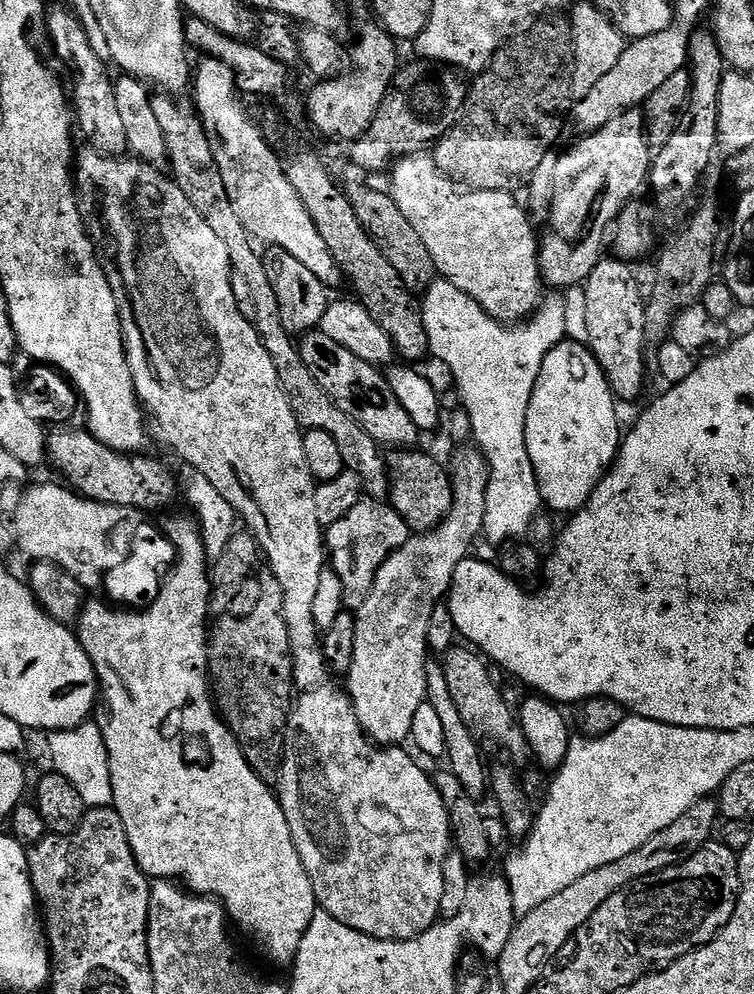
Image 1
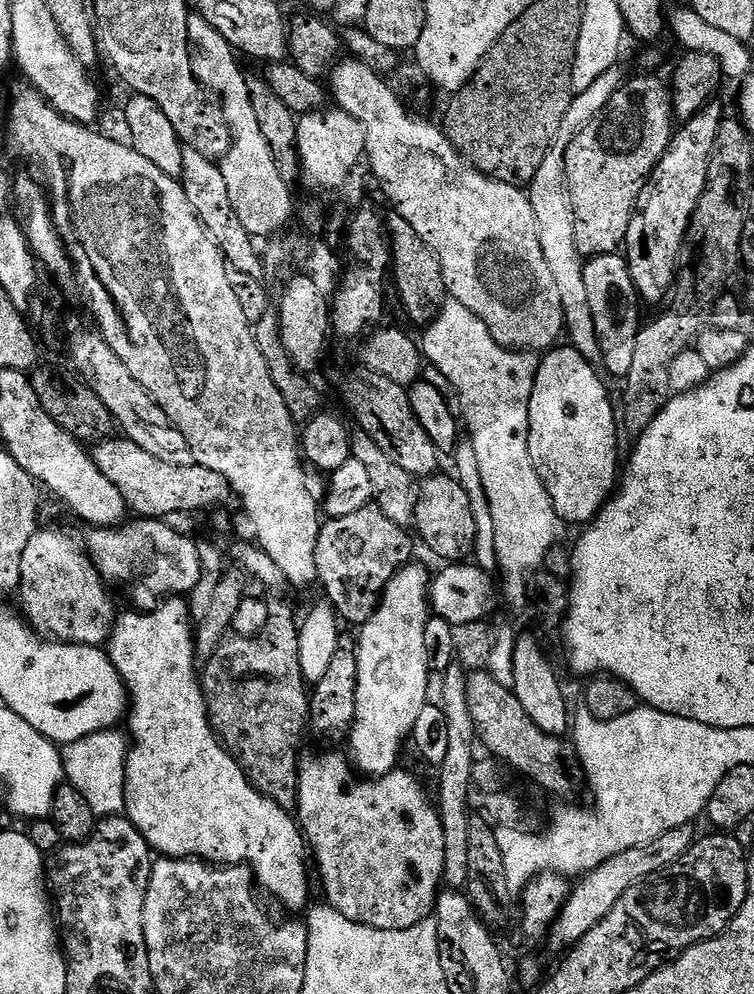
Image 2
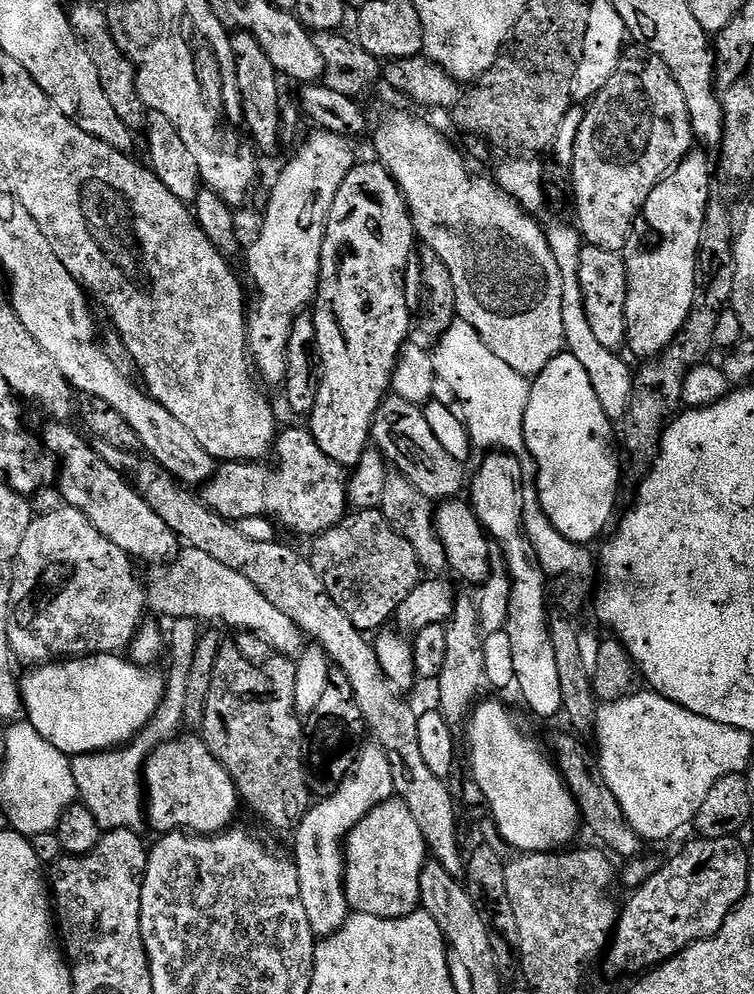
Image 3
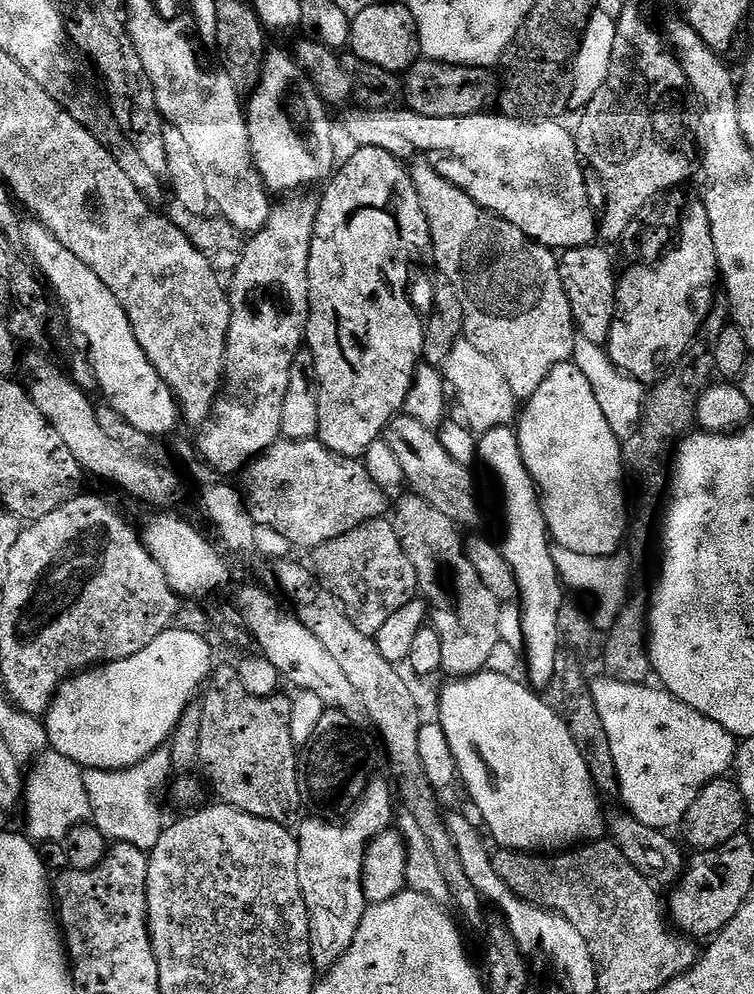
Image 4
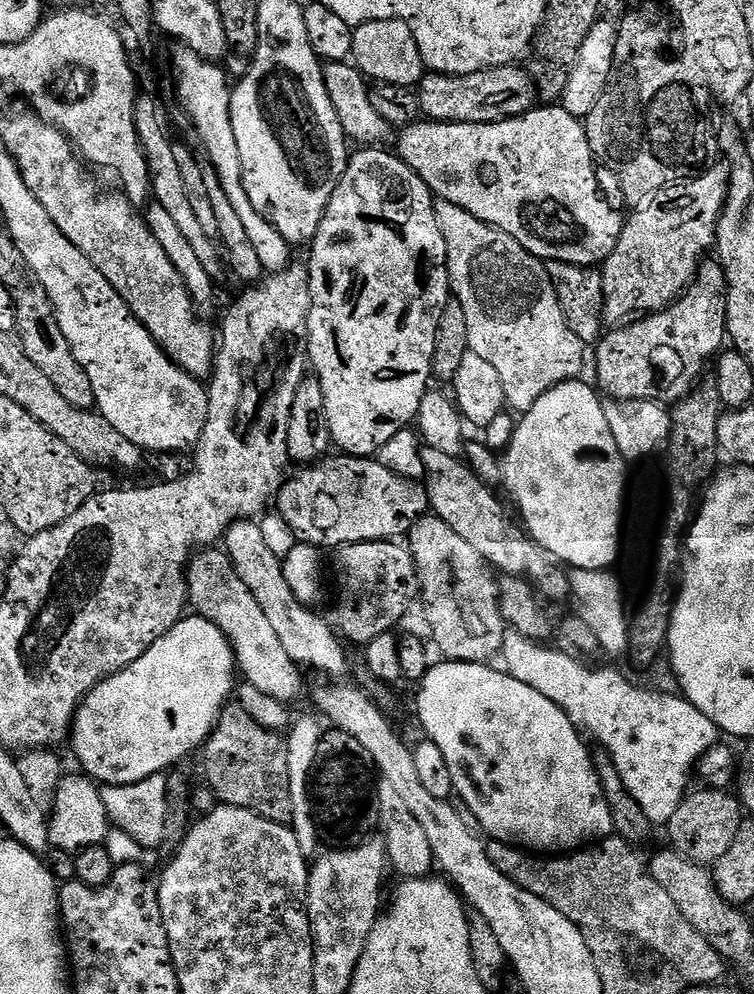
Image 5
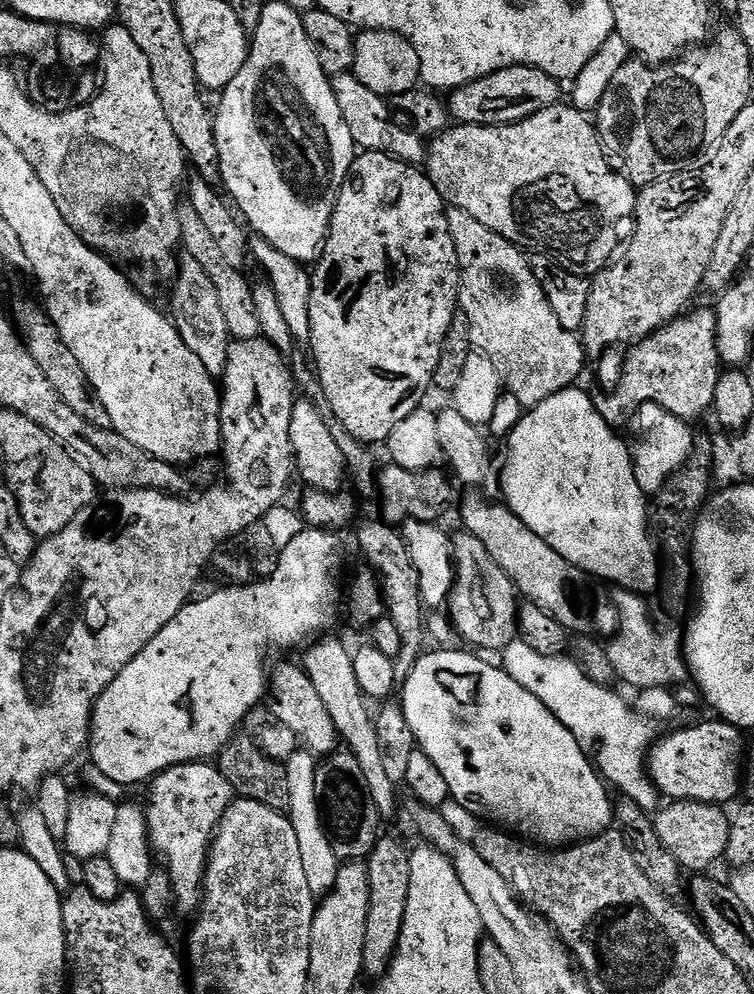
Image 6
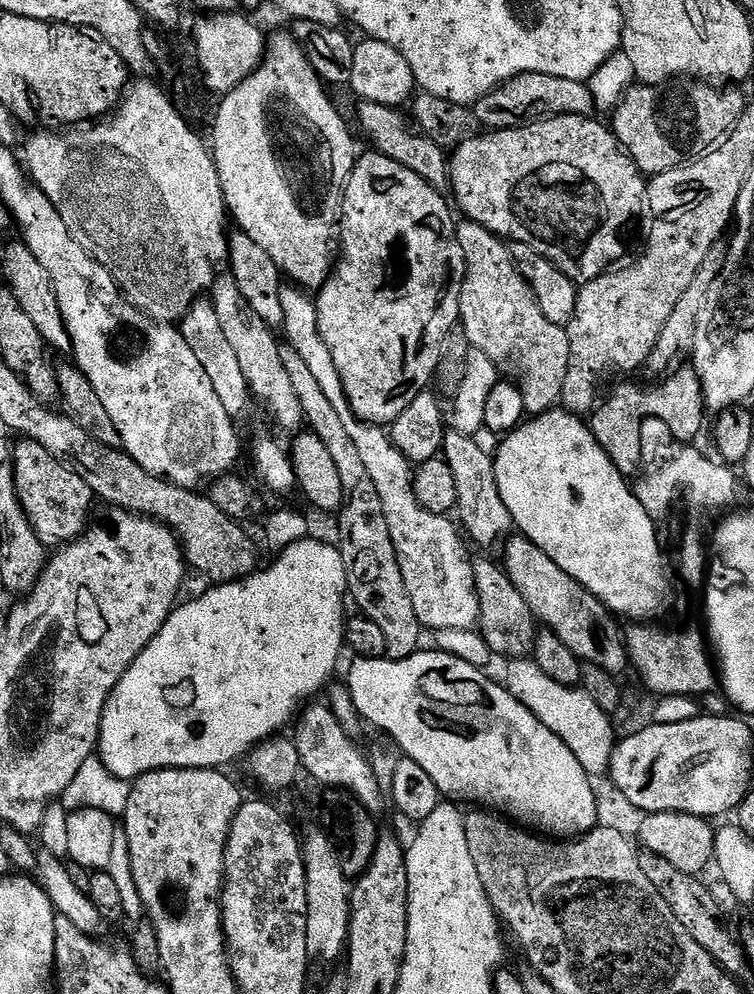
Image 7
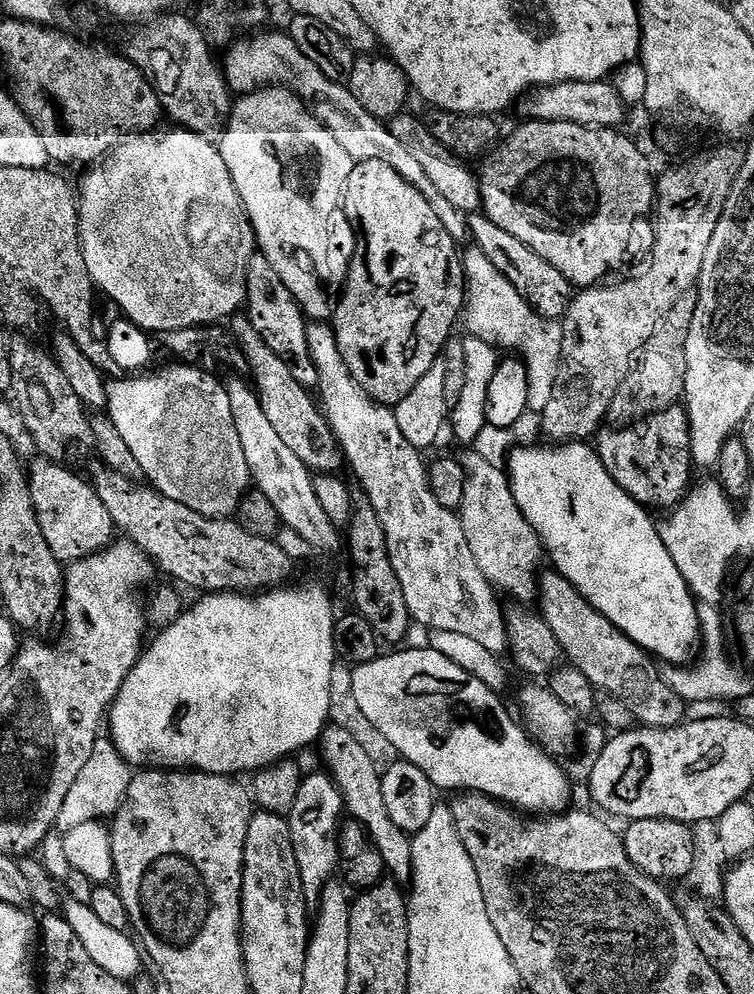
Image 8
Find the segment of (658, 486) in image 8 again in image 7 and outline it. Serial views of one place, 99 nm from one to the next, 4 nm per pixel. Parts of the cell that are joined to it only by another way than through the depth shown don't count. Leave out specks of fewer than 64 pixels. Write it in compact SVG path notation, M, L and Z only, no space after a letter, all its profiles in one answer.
M677 367L671 374L665 375L661 379L665 380L657 388L624 384L608 401L605 399L591 413L590 427L594 438L598 438L598 446L606 450L610 462L618 466L618 470L625 478L635 477L641 467L641 428L645 421L660 421L665 429L673 432L674 439L679 442L692 442L694 441L692 439L703 430L704 416L706 417L704 391L695 367L684 367Z

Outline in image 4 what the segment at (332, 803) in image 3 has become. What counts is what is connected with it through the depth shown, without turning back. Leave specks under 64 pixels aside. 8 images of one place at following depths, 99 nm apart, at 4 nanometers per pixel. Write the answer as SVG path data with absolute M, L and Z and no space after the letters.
M376 778L369 779L368 781L368 789L364 791L364 796L361 800L357 800L354 807L349 811L346 819L343 822L336 822L340 824L331 824L328 820L307 820L307 818L301 819L299 821L298 827L300 827L300 832L298 831L298 839L300 842L300 861L298 862L298 882L302 886L302 894L304 895L304 901L306 902L306 906L308 907L308 917L310 918L310 942L312 943L312 963L316 965L317 969L320 970L331 970L334 965L336 965L337 962L341 960L341 958L346 954L346 950L350 950L350 946L354 942L354 938L358 934L358 926L362 922L362 918L364 917L364 912L368 907L370 906L370 901L367 899L367 897L364 896L364 857L368 854L368 846L369 843L376 839L377 836L380 835L381 832L389 831L390 823L392 820L394 820L394 812L392 816L392 788L390 785L387 784L384 780L376 780Z

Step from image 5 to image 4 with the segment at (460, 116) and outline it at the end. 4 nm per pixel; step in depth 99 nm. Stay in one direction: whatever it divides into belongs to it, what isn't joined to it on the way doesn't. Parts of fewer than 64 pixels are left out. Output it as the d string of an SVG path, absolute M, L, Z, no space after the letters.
M424 58L413 64L403 77L402 96L411 111L426 114L426 118L475 116L483 113L487 109L484 107L496 96L494 73L486 68L463 68Z

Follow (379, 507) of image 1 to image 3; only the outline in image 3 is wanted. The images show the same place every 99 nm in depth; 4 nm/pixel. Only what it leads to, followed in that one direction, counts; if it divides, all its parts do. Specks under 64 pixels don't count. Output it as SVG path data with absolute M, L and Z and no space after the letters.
M374 508L349 511L344 519L339 520L330 530L315 537L311 544L310 559L322 586L326 586L326 594L334 598L336 605L344 611L346 618L350 618L350 622L354 622L356 629L365 634L383 629L387 625L384 623L387 620L389 623L395 617L406 594L417 588L422 579L420 560L416 557L417 545L398 535L384 513Z

